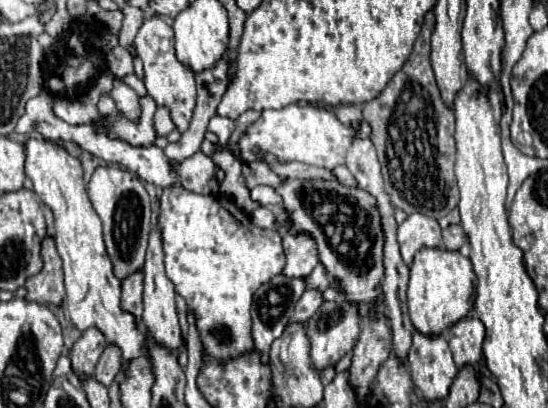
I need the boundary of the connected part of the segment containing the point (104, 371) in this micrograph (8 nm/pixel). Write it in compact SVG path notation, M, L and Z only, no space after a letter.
M107 346L95 368L95 380L109 388L119 370L121 370L121 352L117 346Z

